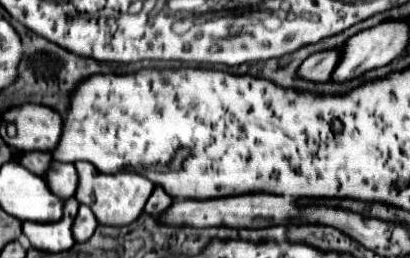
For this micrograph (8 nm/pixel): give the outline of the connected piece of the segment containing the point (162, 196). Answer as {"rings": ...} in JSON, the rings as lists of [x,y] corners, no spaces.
{"rings":[[[155,187],[153,189],[153,195],[149,197],[149,201],[145,205],[145,211],[149,215],[159,215],[161,211],[167,211],[171,207],[171,203],[173,203],[173,197],[167,195],[167,193],[163,193],[161,187]]]}

